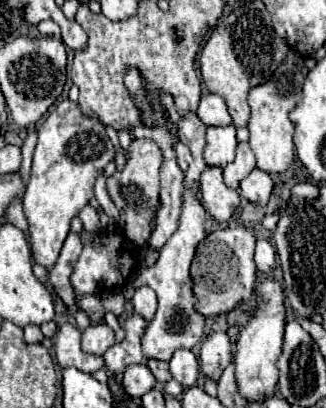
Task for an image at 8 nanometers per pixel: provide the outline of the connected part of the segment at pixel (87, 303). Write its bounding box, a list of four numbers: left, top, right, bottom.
[77,295,105,323]

